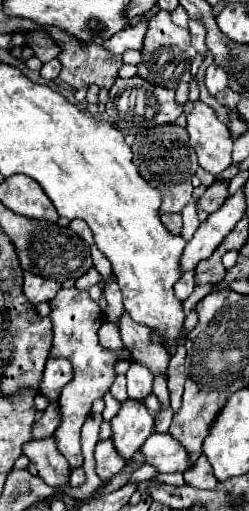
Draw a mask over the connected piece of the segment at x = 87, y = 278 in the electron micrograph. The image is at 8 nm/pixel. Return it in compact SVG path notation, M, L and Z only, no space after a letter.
M92 267L90 269L90 273L86 273L86 275L82 275L82 279L76 279L76 283L74 283L74 287L78 287L78 289L82 289L82 291L88 291L90 287L94 287L94 285L100 285L100 281L102 281L102 277L100 277L100 273Z

